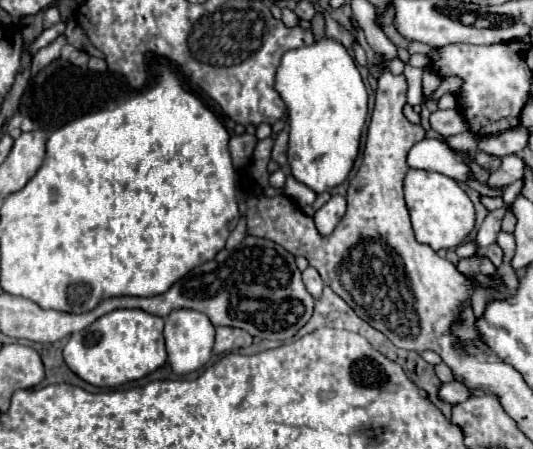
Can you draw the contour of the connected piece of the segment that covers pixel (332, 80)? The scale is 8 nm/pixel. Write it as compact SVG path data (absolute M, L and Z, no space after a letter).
M324 36L310 46L288 50L282 56L280 66L276 70L274 88L288 108L288 124L290 124L288 164L290 164L292 176L318 194L342 184L358 156L360 136L362 136L362 128L368 116L368 92L356 68L354 58L348 54L348 50L338 40Z

